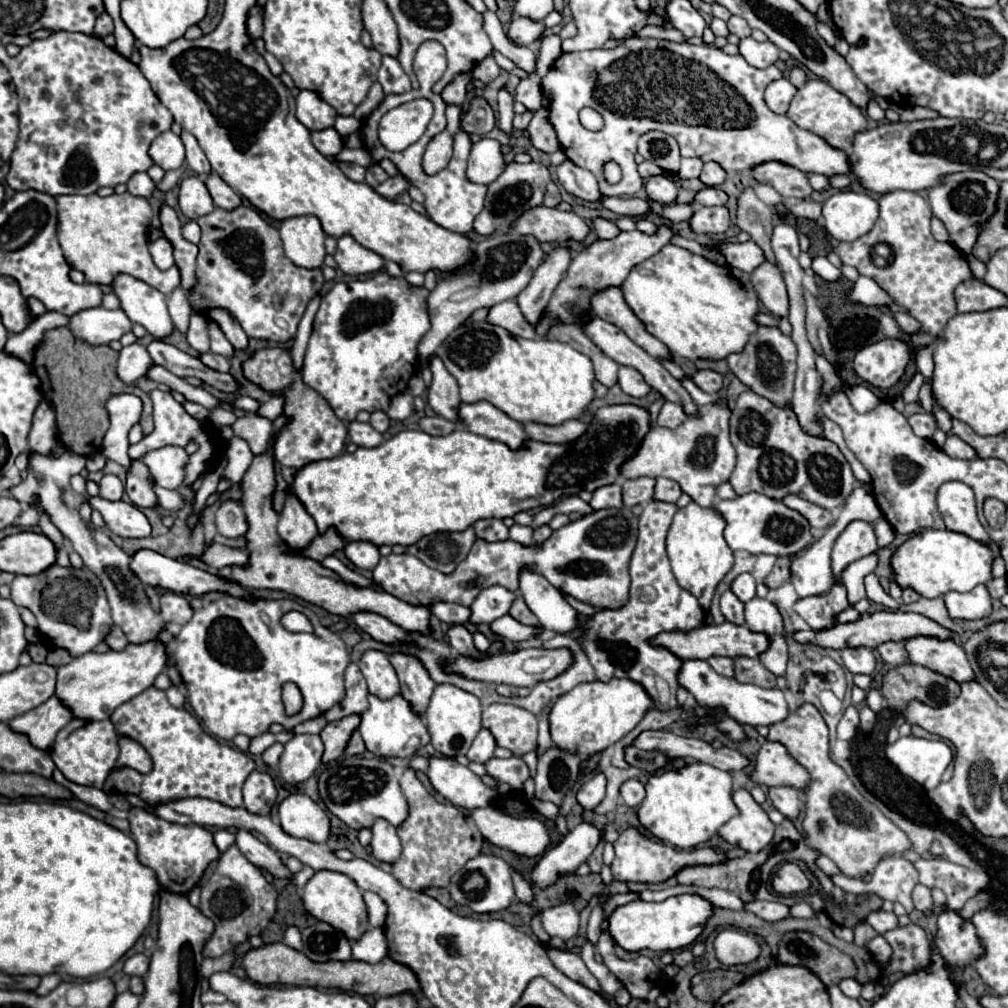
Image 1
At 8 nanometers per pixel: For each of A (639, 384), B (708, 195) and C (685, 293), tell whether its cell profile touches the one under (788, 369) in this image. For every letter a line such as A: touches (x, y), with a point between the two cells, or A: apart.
A: apart
B: apart
C: touches (746, 343)

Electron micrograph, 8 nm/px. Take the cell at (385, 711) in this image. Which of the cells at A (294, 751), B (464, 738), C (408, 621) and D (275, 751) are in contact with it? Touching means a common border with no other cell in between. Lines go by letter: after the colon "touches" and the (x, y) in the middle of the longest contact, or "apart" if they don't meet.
A: apart
B: touches (427, 730)
C: apart
D: apart

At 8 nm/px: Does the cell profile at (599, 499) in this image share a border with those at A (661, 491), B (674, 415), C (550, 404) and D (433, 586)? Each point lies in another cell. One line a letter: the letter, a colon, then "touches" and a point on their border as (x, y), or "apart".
A: apart
B: apart
C: apart
D: touches (608, 507)

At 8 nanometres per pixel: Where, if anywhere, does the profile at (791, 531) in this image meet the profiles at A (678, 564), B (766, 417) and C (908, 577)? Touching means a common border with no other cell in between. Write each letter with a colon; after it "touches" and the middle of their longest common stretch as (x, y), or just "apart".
A: touches (724, 528)
B: touches (760, 493)
C: apart

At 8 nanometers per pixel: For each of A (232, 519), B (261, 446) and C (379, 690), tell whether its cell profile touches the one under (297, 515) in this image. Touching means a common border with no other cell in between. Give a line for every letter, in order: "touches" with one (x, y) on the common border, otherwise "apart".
A: apart
B: apart
C: apart

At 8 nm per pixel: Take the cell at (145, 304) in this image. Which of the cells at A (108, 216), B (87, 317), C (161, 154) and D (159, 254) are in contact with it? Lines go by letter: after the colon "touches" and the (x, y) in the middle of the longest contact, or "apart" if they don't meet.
A: touches (142, 281)
B: touches (126, 314)
C: apart
D: apart

